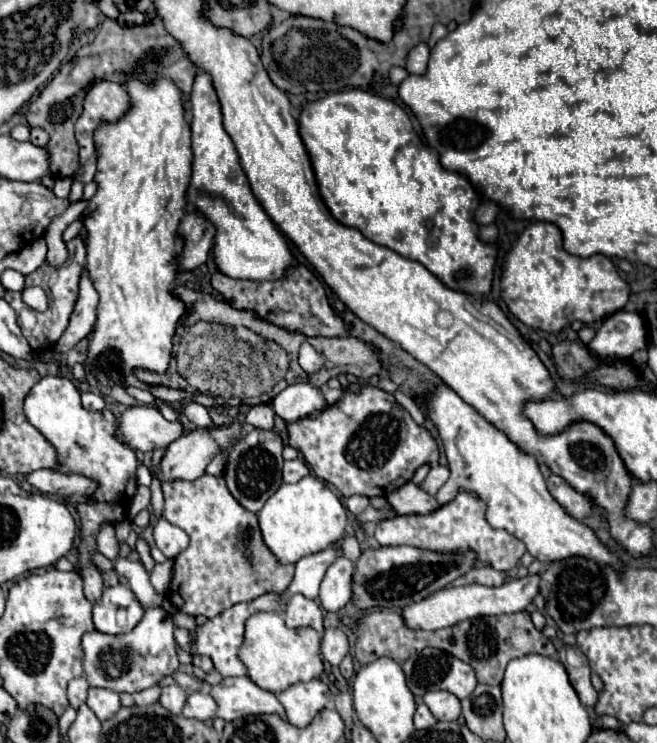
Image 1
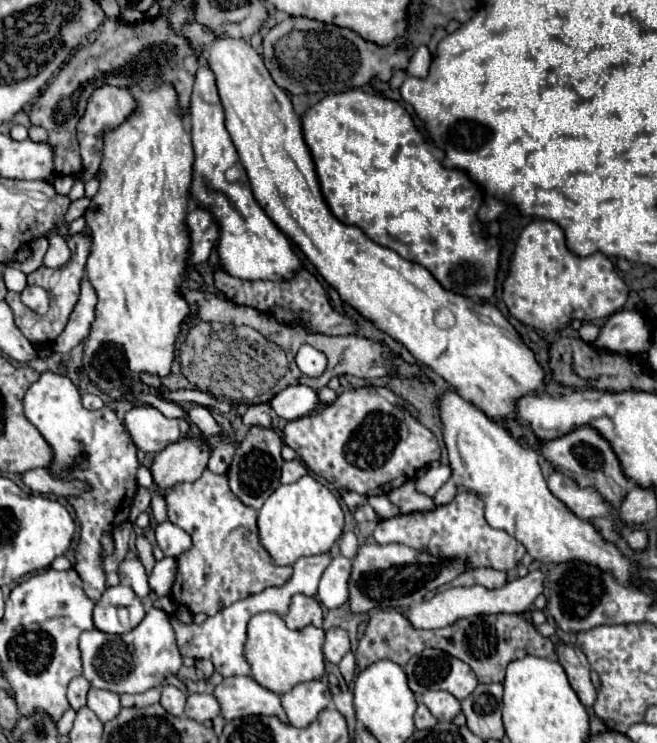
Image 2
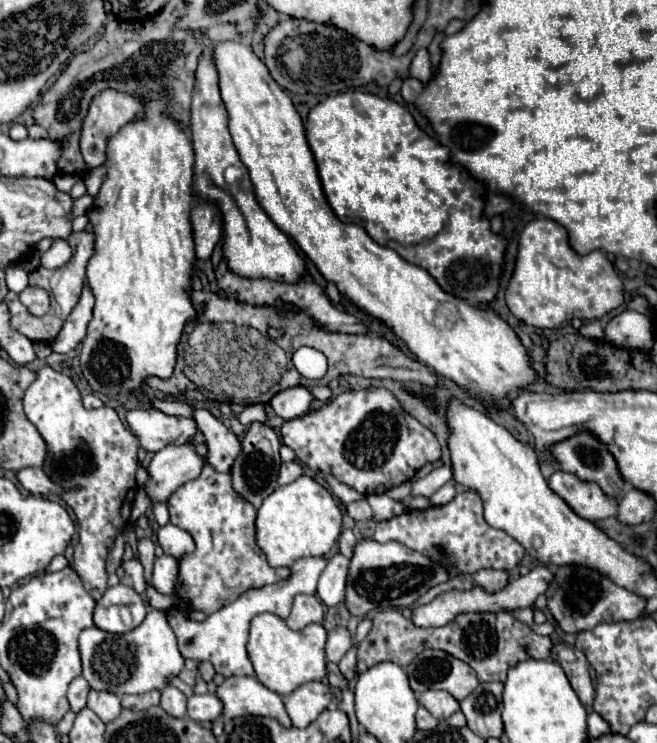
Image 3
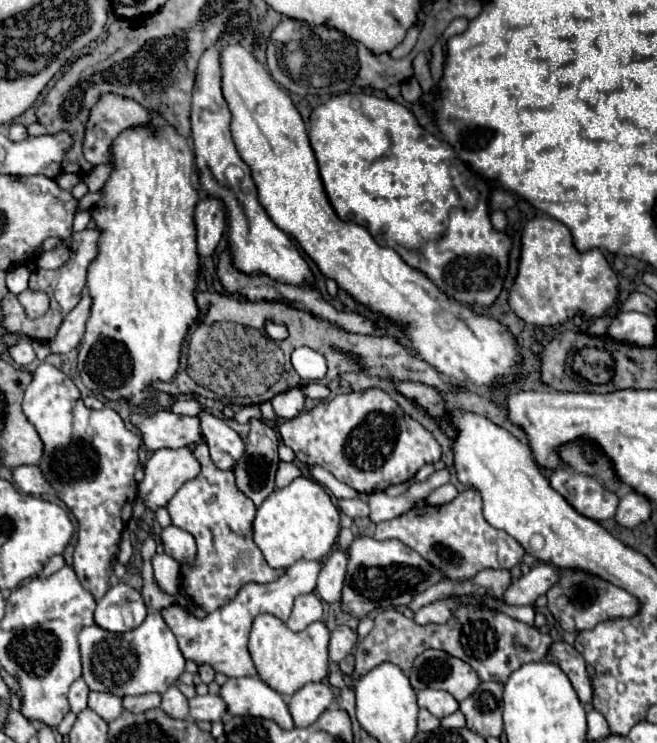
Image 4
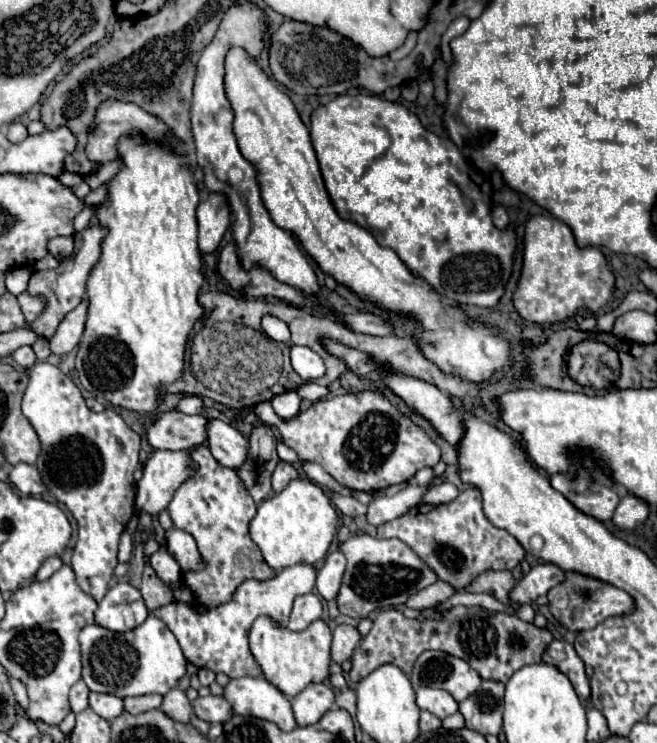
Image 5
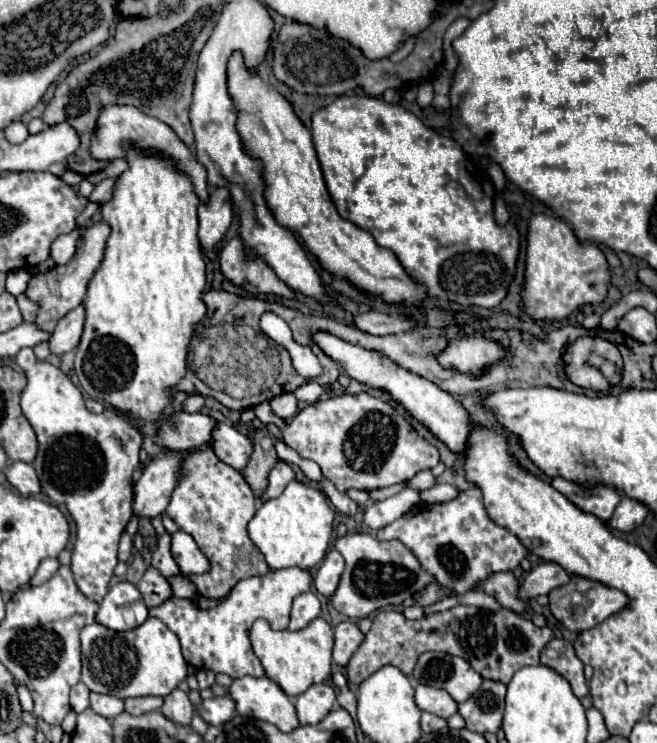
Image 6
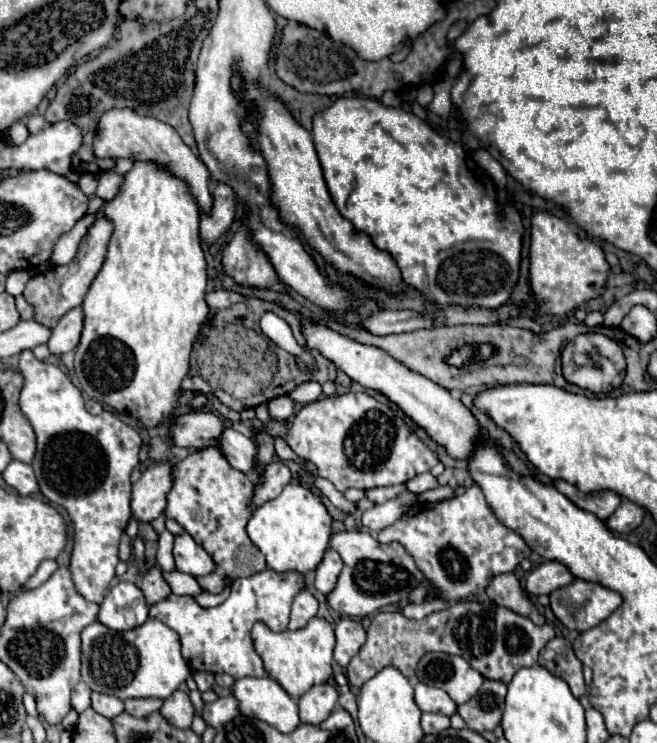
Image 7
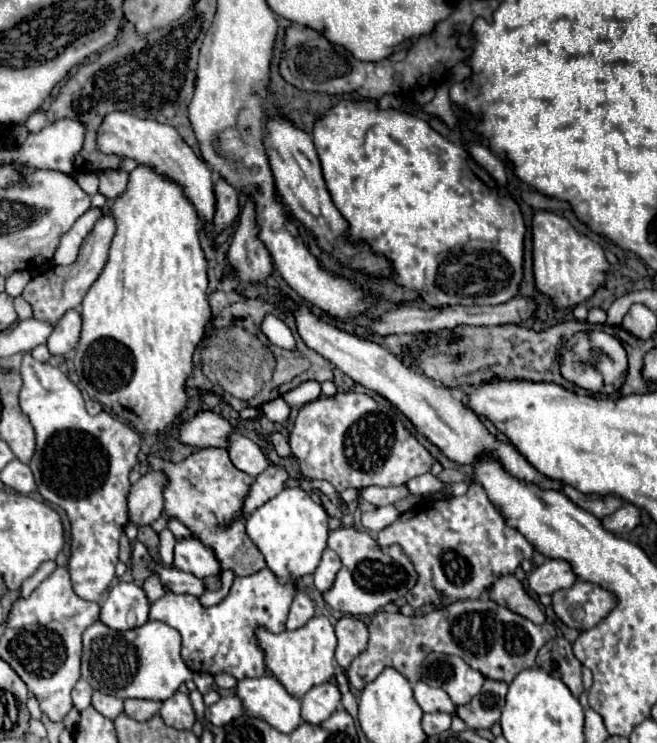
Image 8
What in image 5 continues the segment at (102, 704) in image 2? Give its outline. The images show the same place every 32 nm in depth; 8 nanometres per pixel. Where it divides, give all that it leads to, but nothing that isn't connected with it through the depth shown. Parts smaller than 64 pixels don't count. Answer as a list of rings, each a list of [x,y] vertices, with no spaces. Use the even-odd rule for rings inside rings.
[[[90,692],[90,708],[108,722],[120,716],[120,712],[124,712],[122,698],[112,694],[98,694],[98,692]]]

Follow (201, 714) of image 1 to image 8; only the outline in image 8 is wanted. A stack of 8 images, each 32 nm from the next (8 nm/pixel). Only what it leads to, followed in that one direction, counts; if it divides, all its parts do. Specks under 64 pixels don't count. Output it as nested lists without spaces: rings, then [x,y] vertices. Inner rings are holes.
[[[234,694],[220,698],[216,704],[208,706],[204,712],[204,718],[212,724],[212,726],[224,726],[228,722],[232,722],[236,716],[242,714],[240,708],[240,700],[236,700]]]

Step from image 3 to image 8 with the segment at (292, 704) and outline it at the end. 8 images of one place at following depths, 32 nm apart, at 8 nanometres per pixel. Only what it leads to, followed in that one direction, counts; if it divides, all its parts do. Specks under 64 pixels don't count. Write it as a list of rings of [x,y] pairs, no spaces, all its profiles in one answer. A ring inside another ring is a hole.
[[[332,682],[314,686],[300,698],[300,706],[302,706],[300,714],[304,722],[322,724],[334,710],[338,710],[340,690]]]

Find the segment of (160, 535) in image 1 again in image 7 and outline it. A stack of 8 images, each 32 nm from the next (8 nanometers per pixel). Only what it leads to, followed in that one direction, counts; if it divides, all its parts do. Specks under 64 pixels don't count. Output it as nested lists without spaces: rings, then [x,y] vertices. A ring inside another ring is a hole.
[[[186,532],[174,536],[172,554],[176,560],[176,568],[180,572],[186,572],[192,576],[206,576],[208,572],[212,572],[212,558]]]

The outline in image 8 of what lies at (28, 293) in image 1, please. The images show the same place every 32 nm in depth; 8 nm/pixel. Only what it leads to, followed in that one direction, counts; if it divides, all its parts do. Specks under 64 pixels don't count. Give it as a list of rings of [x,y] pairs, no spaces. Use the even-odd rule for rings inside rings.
[[[18,296],[14,300],[14,306],[16,306],[16,312],[18,312],[18,322],[26,320],[26,318],[32,318],[32,308],[30,308],[30,304],[22,296]]]

